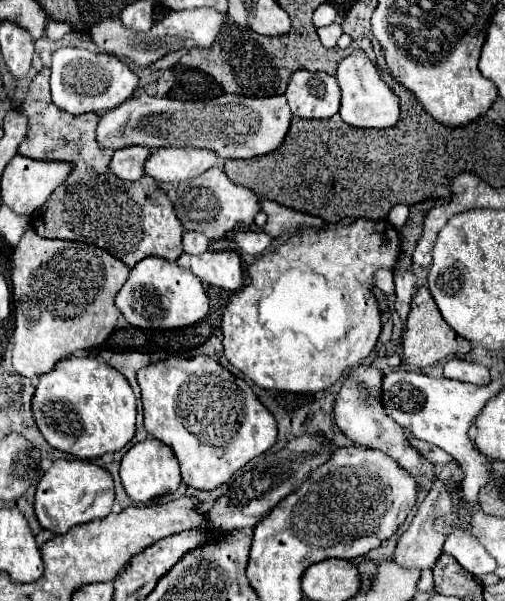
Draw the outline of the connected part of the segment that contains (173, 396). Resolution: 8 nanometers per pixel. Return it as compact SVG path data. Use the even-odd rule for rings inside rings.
M199 355L193 359L165 359L139 369L137 383L141 387L141 401L145 411L145 429L151 437L169 445L179 459L181 477L195 489L211 491L231 479L253 457L267 451L277 439L277 423L271 411L267 411L251 387L219 365L213 357Z

